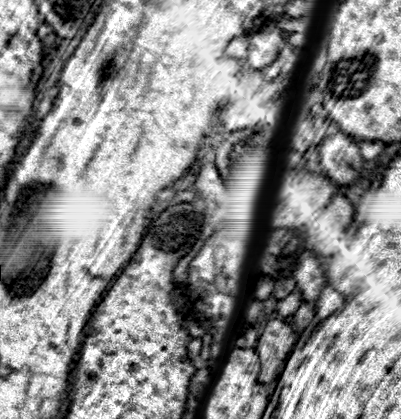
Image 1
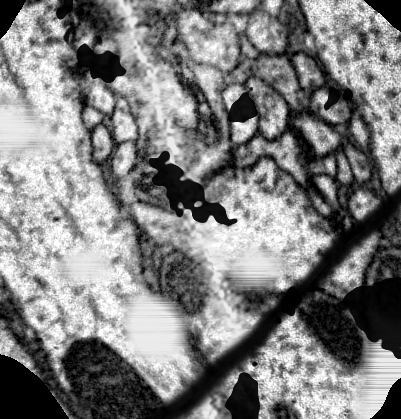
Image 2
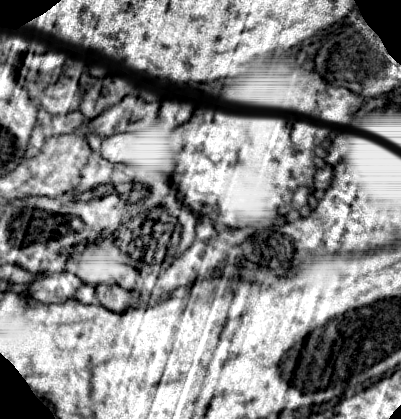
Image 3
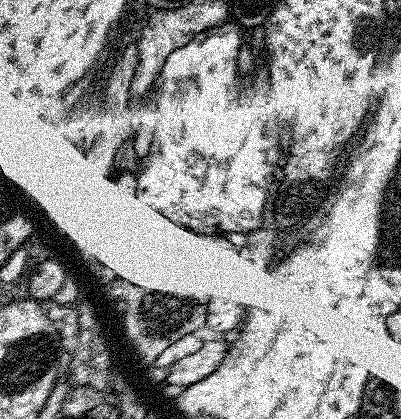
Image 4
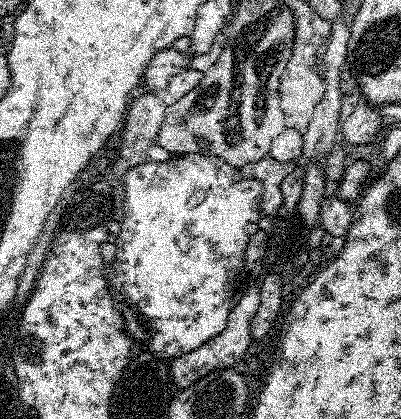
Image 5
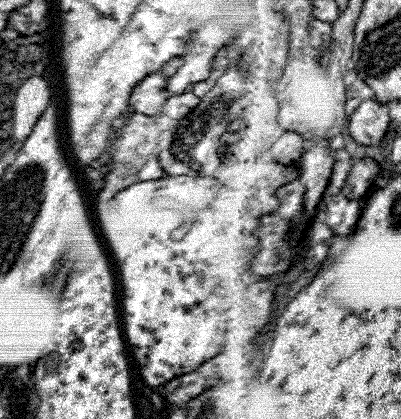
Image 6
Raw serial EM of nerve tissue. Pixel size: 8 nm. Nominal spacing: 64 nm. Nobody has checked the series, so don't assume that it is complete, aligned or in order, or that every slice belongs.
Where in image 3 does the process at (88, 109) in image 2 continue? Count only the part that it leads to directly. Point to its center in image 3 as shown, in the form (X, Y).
(84, 293)

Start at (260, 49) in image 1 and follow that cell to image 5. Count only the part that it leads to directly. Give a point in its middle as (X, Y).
(215, 14)

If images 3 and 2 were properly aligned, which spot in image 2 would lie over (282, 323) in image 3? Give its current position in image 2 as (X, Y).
(120, 326)

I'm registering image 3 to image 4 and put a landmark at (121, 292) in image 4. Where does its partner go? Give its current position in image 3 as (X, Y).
(151, 187)

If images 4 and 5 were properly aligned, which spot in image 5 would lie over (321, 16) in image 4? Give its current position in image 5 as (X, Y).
(78, 364)

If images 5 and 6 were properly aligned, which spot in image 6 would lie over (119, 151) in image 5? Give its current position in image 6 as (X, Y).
(109, 178)

